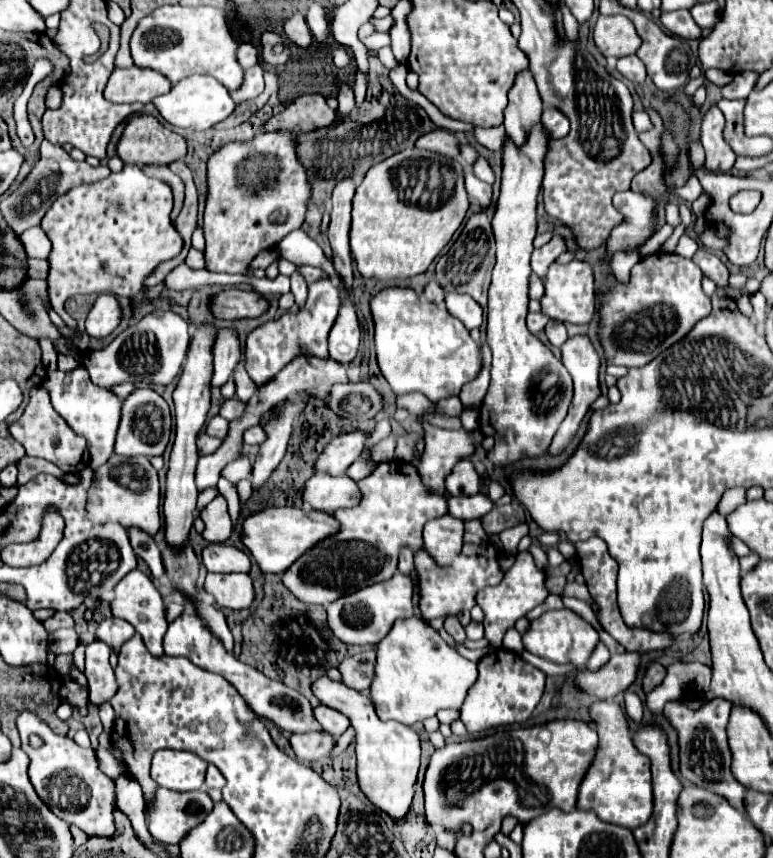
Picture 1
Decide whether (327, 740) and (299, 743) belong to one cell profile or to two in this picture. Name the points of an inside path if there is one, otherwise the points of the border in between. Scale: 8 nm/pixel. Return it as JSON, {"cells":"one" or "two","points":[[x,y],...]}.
{"cells":"one","points":[[317,752]]}

